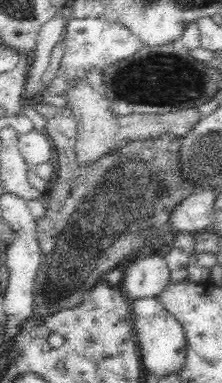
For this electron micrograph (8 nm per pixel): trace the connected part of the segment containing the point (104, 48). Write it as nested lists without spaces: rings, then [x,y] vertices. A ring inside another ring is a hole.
[[[103,16],[86,17],[84,19],[70,18],[61,39],[66,46],[66,48],[64,48],[64,56],[62,56],[61,66],[57,72],[57,76],[52,80],[52,84],[50,84],[50,88],[48,88],[50,93],[61,96],[64,96],[65,91],[72,87],[70,83],[75,79],[86,79],[87,70],[100,72],[115,61],[126,60],[126,58],[134,55],[137,50],[143,46],[142,41],[140,41],[136,35],[132,35],[132,32],[128,31],[128,27],[124,27],[121,22],[114,22]]]

